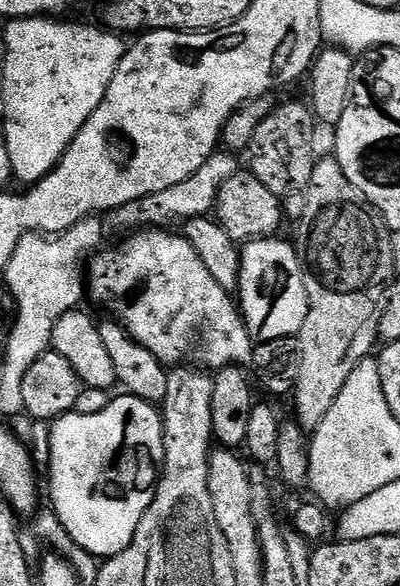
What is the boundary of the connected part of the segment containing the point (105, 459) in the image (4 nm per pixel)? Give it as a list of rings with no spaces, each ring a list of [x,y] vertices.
[[[125,393],[119,394],[119,396],[119,399],[118,396],[111,398],[110,404],[96,413],[88,413],[87,415],[71,413],[69,415],[62,415],[49,424],[50,503],[54,506],[51,507],[52,513],[58,518],[60,525],[64,525],[64,529],[72,537],[72,541],[76,541],[76,545],[80,545],[89,555],[95,557],[119,555],[124,549],[128,549],[128,545],[132,541],[132,537],[140,525],[140,517],[144,517],[144,513],[148,513],[148,505],[152,505],[152,497],[158,488],[158,479],[162,476],[164,441],[162,440],[162,416],[159,408],[148,401],[140,401],[140,397],[132,397]]]

